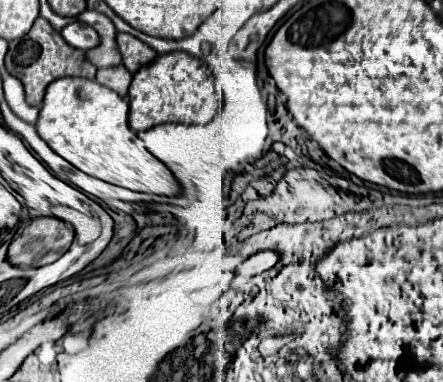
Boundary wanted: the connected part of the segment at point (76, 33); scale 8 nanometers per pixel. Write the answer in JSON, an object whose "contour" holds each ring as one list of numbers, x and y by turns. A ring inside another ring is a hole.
{"contour":[[75,21,75,23,69,23,67,27,63,27,61,29,61,37,71,47,81,49,81,51,89,51,89,49,95,49,99,45,97,31,91,25,85,25,81,21]]}

